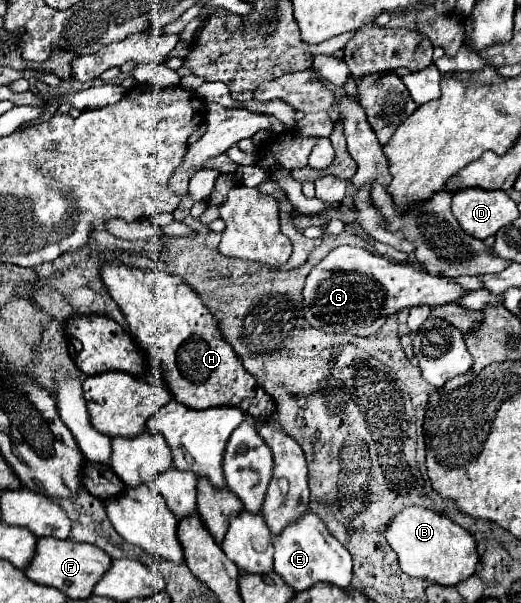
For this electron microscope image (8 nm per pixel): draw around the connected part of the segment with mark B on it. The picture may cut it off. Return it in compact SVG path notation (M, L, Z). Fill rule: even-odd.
M407 507L399 511L395 517L391 517L385 537L389 539L391 549L397 553L401 571L411 577L429 579L437 585L457 585L475 575L479 563L475 539L461 525L431 509Z

